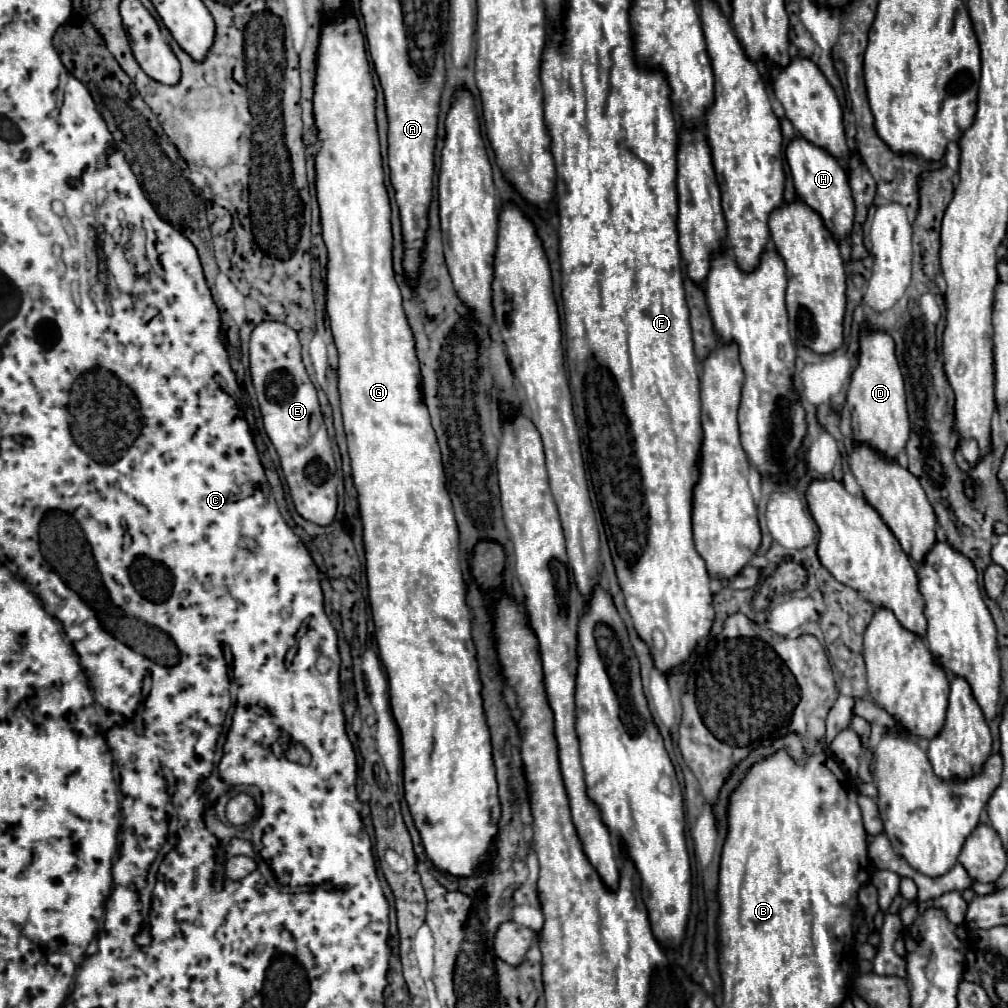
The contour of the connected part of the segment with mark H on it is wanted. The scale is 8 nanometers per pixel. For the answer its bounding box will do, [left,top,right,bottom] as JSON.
[785,137,853,241]

